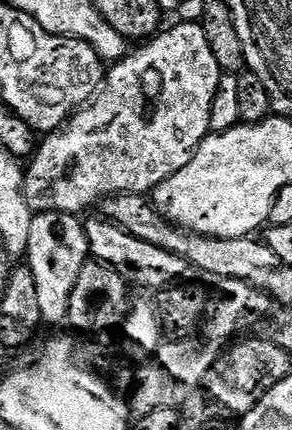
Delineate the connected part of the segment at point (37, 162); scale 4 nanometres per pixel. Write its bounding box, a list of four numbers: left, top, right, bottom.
[23,22,220,217]

